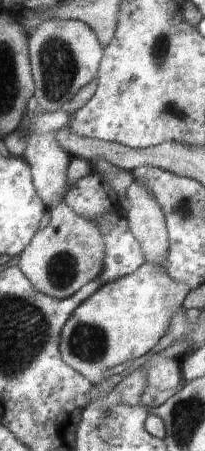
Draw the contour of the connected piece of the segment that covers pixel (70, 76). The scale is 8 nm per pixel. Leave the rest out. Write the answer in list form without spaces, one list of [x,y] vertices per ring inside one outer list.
[[[52,18],[29,30],[28,36],[33,73],[37,80],[35,97],[38,108],[44,112],[58,112],[99,76],[105,48],[100,44],[100,37],[94,28],[80,20]]]

